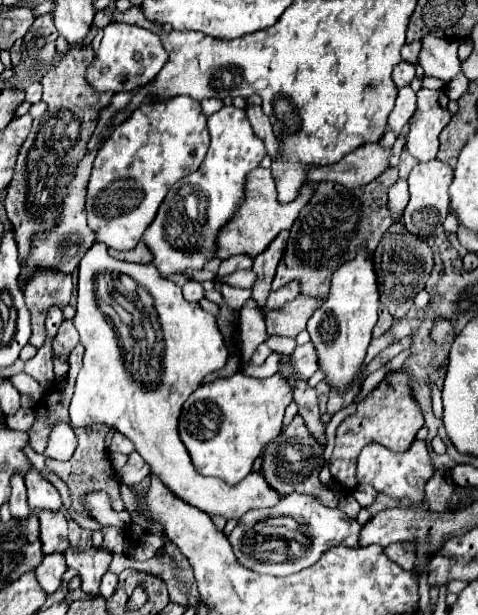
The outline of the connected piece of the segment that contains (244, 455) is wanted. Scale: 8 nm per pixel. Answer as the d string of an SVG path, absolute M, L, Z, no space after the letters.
M244 373L198 387L182 407L178 433L200 475L218 477L236 485L262 453L264 445L282 429L284 411L292 401L292 389L280 373L268 379L252 379Z

